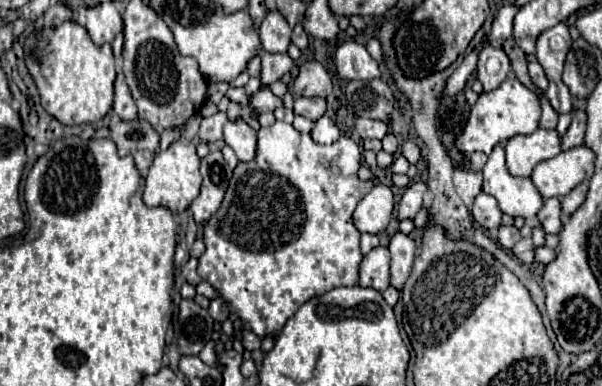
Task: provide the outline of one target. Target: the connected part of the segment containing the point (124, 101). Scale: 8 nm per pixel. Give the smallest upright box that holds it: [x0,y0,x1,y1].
[113,72,137,120]

